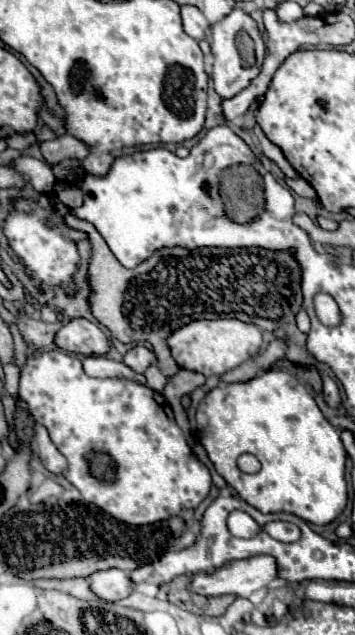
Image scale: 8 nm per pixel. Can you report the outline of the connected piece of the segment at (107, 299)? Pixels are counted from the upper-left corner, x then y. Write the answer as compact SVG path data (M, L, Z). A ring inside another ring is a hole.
M66 213L66 225L78 231L86 231L92 243L90 257L90 285L92 285L92 313L94 317L110 329L112 337L122 343L138 343L148 341L158 357L158 365L166 377L174 377L180 367L170 357L170 349L166 339L180 327L198 321L198 319L224 319L232 317L244 323L252 323L262 331L276 331L296 319L296 313L302 307L302 291L300 291L300 267L290 253L266 251L258 247L250 249L184 249L184 247L168 247L156 251L150 259L140 263L134 269L126 269L110 251L102 235L88 223L78 219L74 213Z

